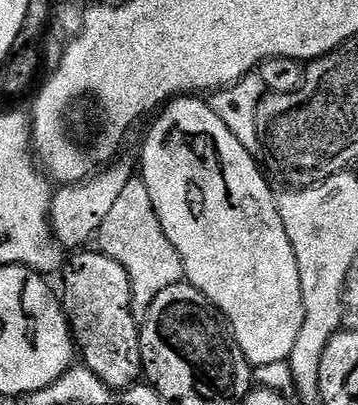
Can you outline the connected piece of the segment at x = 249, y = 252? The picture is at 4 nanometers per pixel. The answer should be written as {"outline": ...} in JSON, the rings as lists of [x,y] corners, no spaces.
{"outline":[[[177,96],[167,103],[155,115],[156,123],[148,130],[144,138],[144,151],[140,154],[140,166],[142,177],[146,188],[150,188],[150,200],[154,204],[154,212],[162,224],[162,232],[174,244],[174,248],[180,254],[184,264],[184,278],[191,282],[197,290],[216,305],[217,310],[228,319],[246,360],[253,368],[260,366],[276,366],[287,363],[289,356],[294,352],[294,340],[298,340],[298,332],[302,332],[302,320],[304,319],[304,301],[302,300],[302,282],[298,272],[298,260],[294,256],[294,248],[290,244],[290,236],[286,236],[286,228],[282,224],[282,216],[278,205],[277,195],[272,195],[268,182],[264,179],[265,171],[261,165],[252,159],[252,154],[243,146],[241,135],[237,131],[230,131],[226,128],[217,112],[214,112],[209,103],[200,96]]]}

